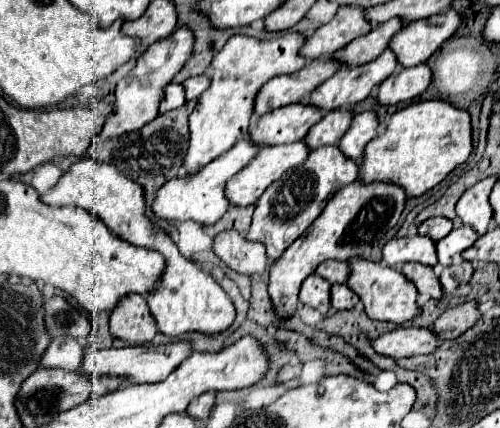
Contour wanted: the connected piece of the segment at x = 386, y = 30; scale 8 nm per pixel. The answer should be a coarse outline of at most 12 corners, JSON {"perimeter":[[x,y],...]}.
{"perimeter":[[385,21],[333,53],[347,65],[379,57],[403,21]]}

